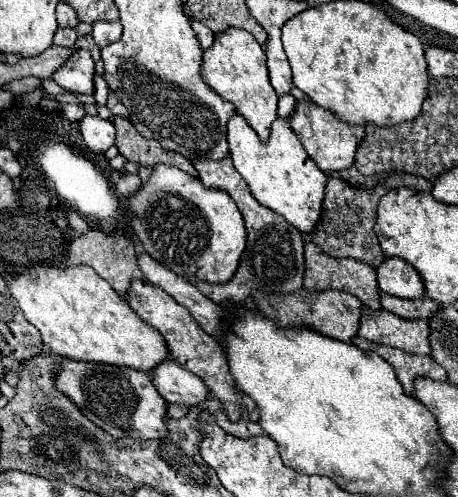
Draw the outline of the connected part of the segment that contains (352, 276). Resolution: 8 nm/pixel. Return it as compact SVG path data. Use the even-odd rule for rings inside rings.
M306 243L306 275L304 275L304 287L308 291L348 291L356 295L366 307L380 309L380 289L376 283L376 269L368 263L356 261L356 259L334 259L328 253L324 253L320 247Z

